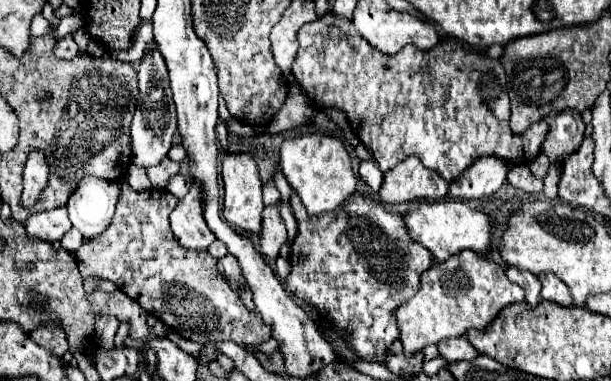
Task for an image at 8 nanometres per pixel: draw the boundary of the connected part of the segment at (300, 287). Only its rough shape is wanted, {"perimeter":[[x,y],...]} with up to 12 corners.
{"perimeter":[[353,193],[307,215],[287,287],[365,361],[433,257]]}

